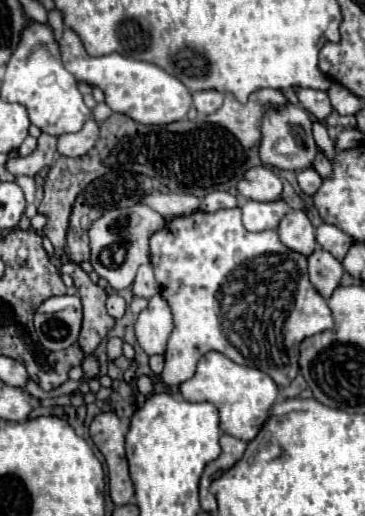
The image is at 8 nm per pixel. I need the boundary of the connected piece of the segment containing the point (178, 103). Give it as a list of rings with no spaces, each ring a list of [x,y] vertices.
[[[68,27],[64,29],[64,35],[58,43],[64,67],[78,81],[84,81],[92,87],[100,87],[106,95],[106,105],[116,113],[124,113],[144,125],[166,125],[184,119],[188,109],[192,107],[192,93],[182,85],[182,81],[178,81],[176,77],[172,77],[154,63],[128,59],[118,53],[104,57],[90,57],[80,37]]]

